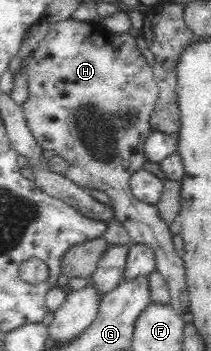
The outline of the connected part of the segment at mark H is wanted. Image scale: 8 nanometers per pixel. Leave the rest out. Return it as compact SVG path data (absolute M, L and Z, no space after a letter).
M71 18L50 23L47 34L39 42L28 60L28 96L21 104L27 126L42 150L53 150L63 158L66 171L62 174L79 188L106 192L113 200L114 215L125 226L132 243L144 244L155 253L156 269L167 281L170 305L186 323L193 323L184 262L173 247L169 226L163 222L156 205L137 200L130 189L130 176L142 168L145 160L145 142L152 131L149 119L158 97L152 67L129 32L107 30L100 21L77 21Z

